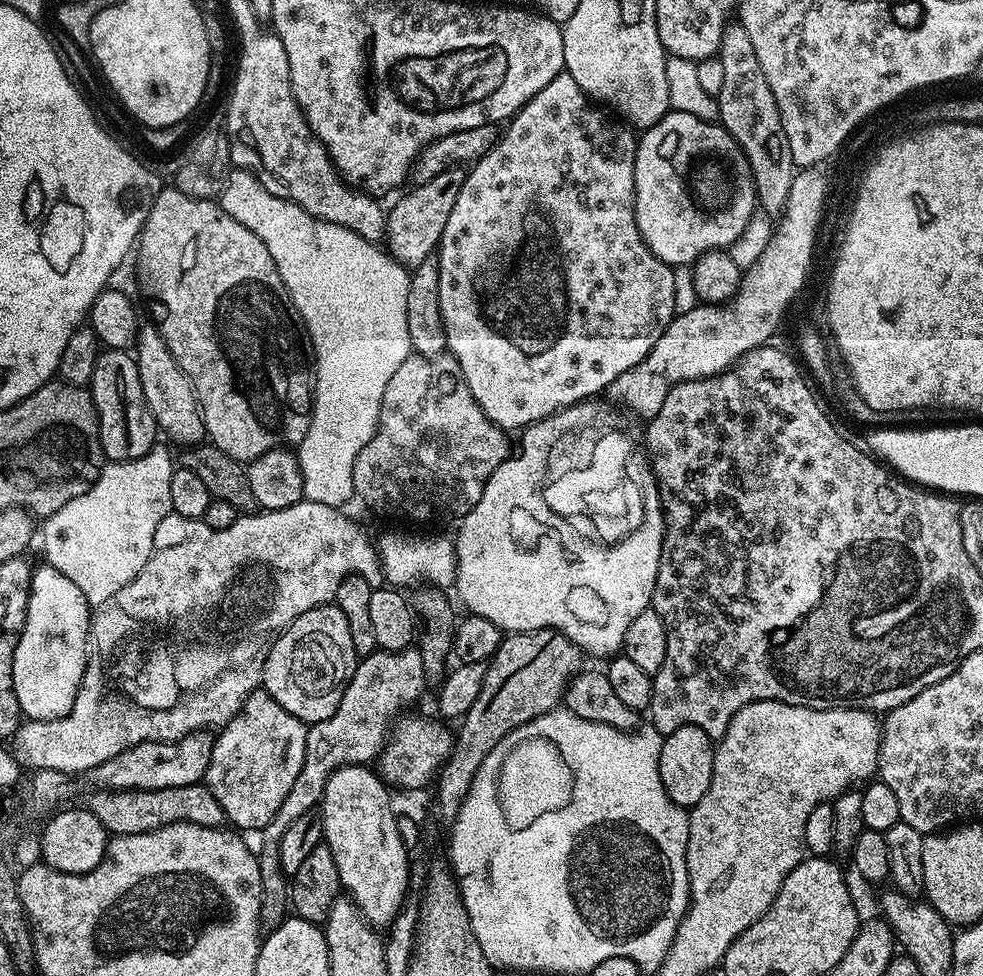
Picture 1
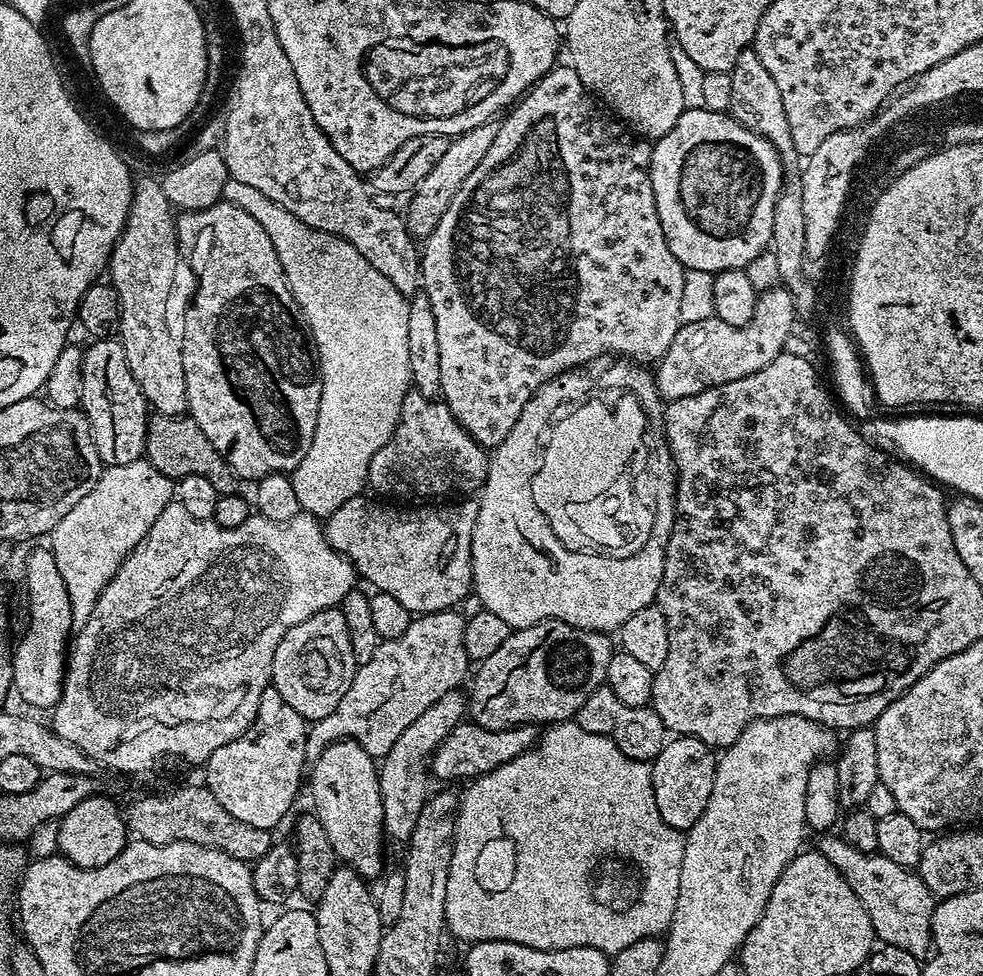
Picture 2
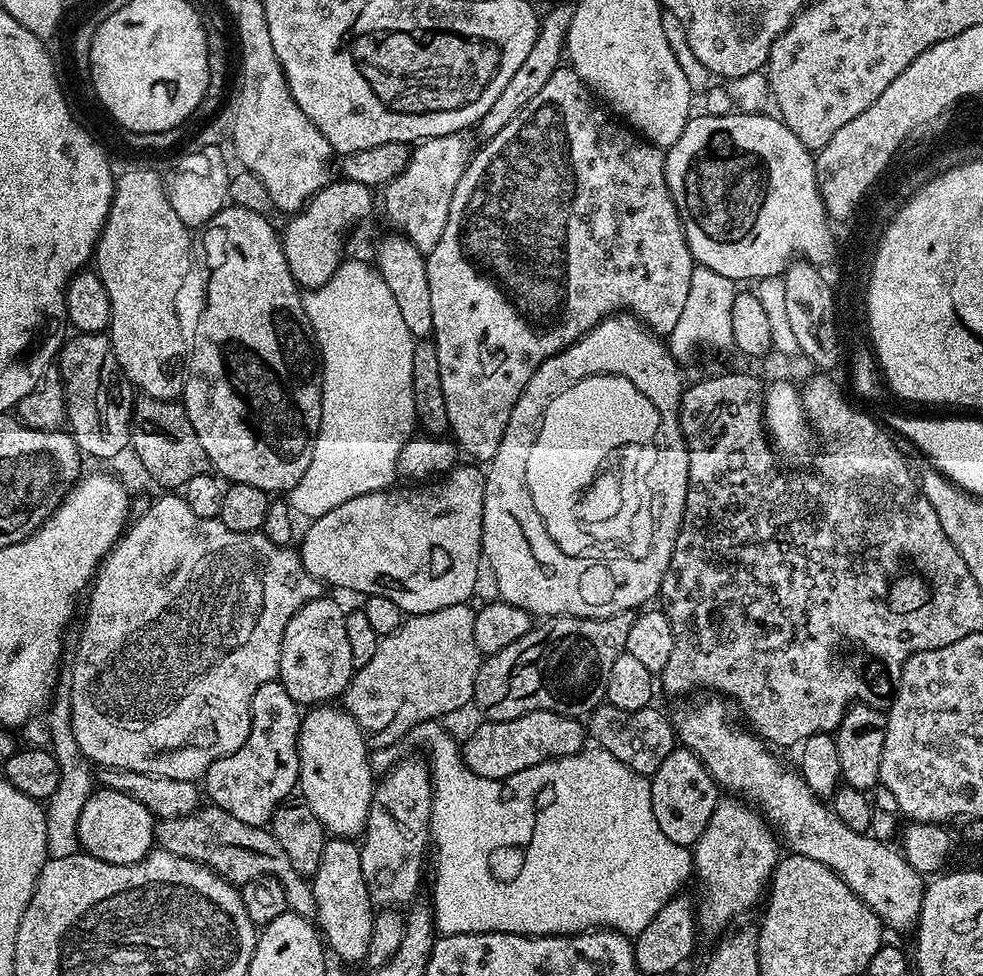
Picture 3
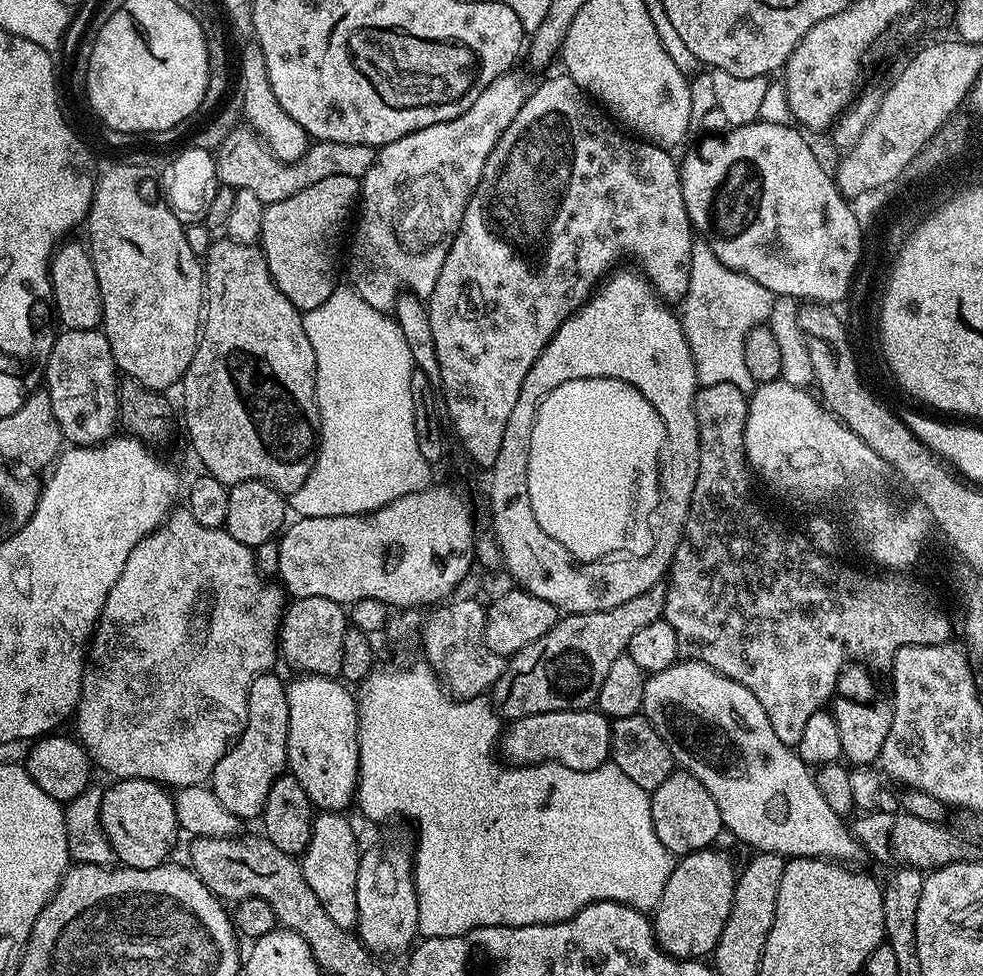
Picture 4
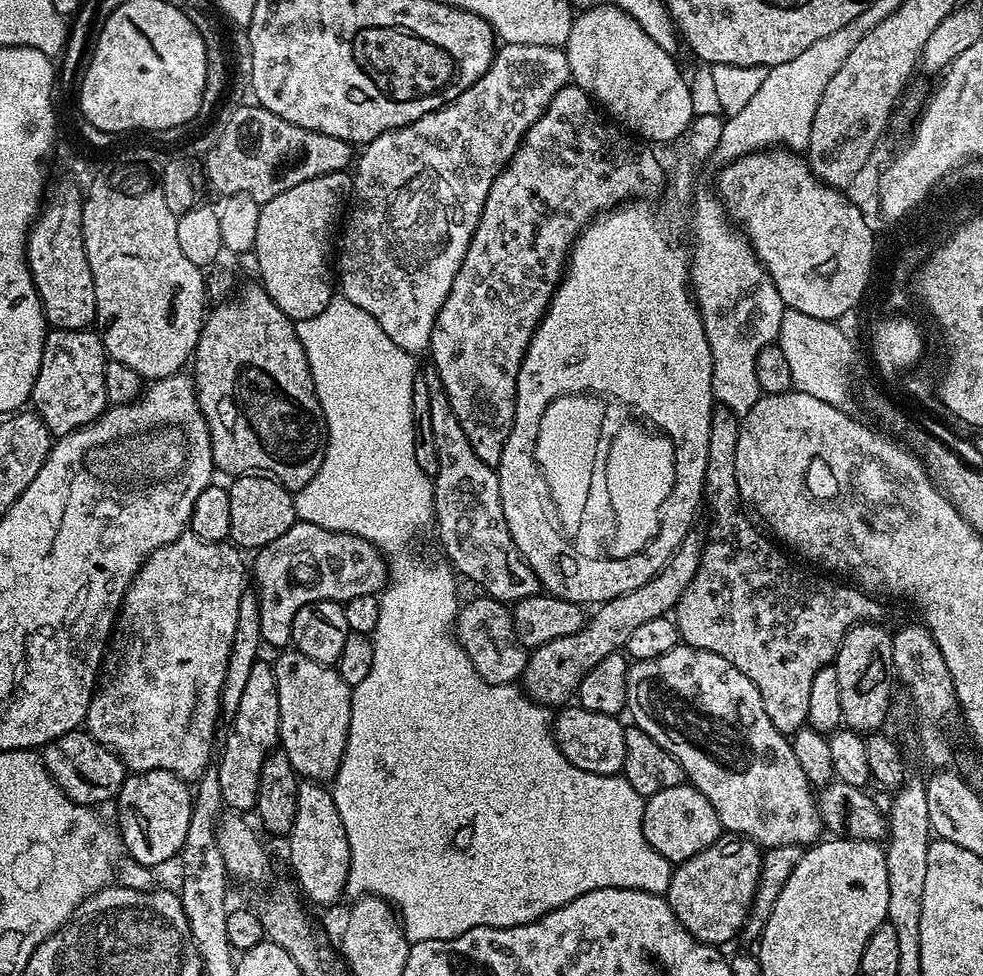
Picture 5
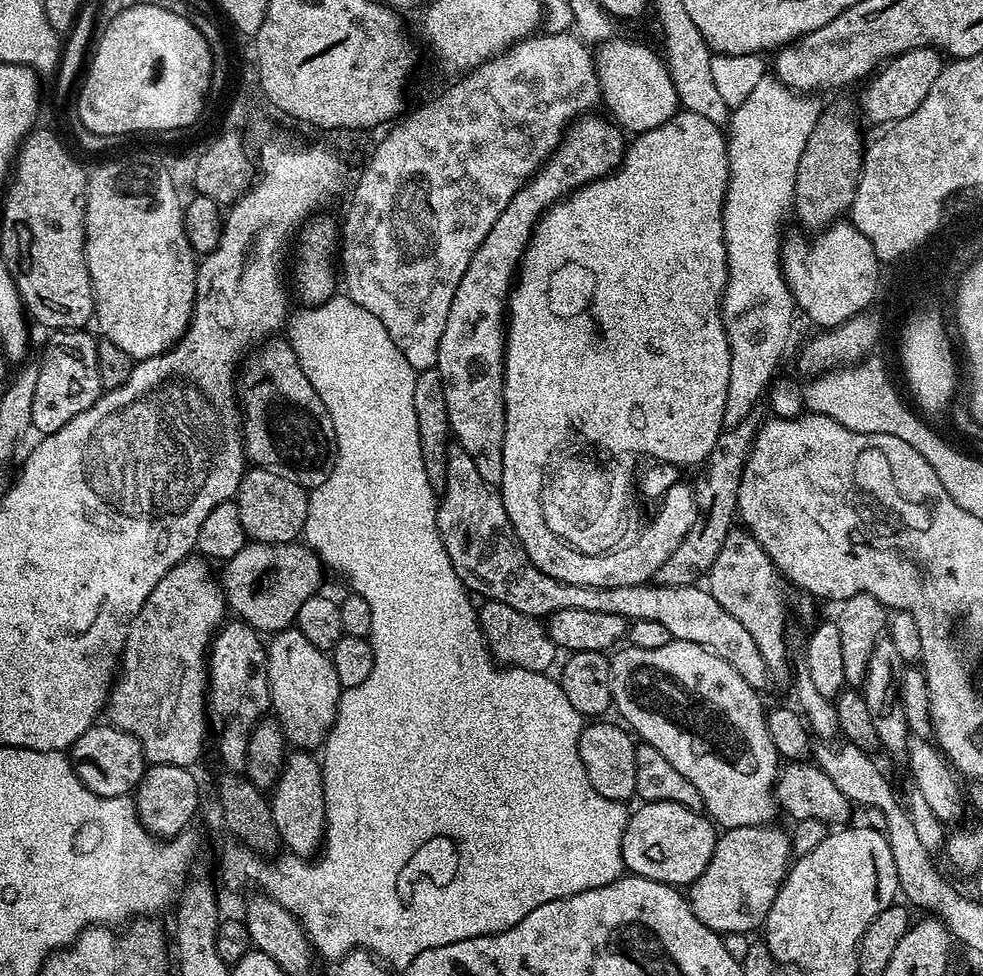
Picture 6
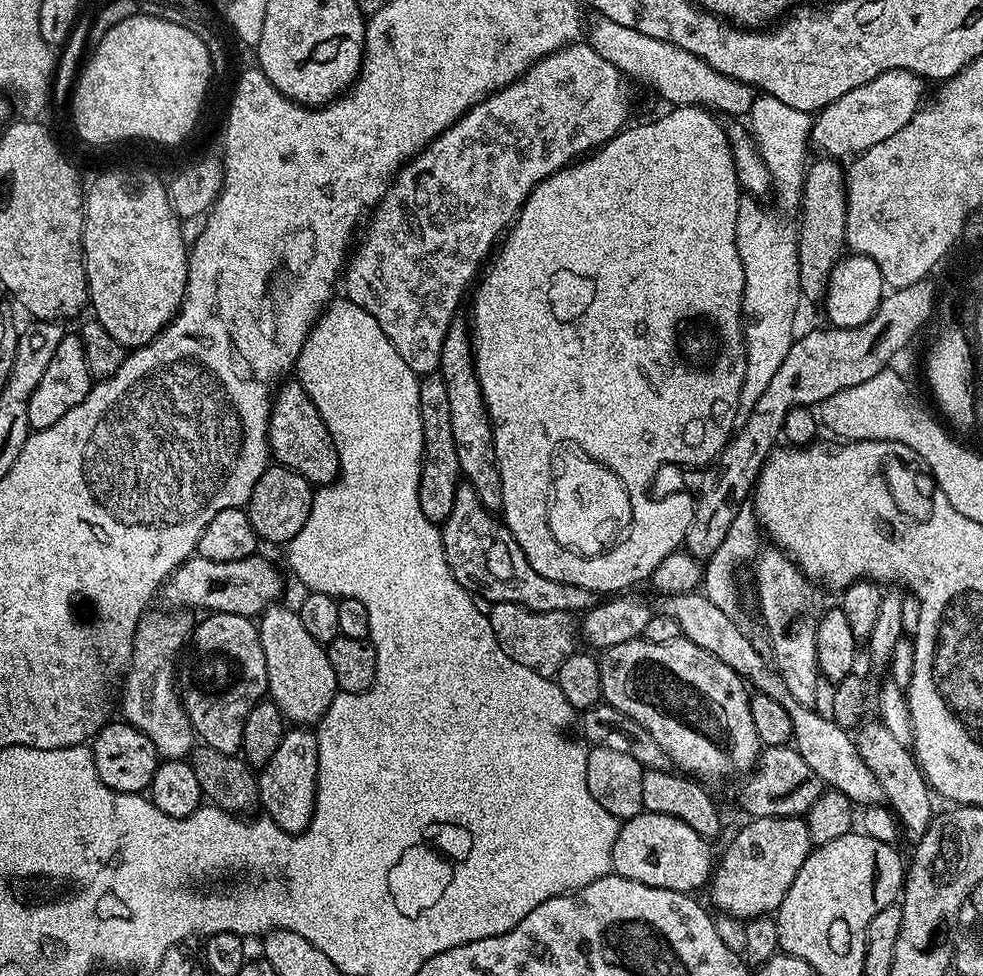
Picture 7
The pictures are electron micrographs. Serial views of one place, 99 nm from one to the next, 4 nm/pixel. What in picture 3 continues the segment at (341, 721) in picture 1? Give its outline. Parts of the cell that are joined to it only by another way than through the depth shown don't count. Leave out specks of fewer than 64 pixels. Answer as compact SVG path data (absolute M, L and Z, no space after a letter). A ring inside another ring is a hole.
M468 602L446 606L430 614L408 616L400 628L394 630L394 634L381 639L378 650L374 650L374 658L370 658L366 666L355 669L352 683L343 694L342 704L362 726L376 728L376 733L370 736L373 745L388 746L384 744L402 739L407 732L409 735L416 725L439 721L444 718L440 716L448 716L473 703L474 686L482 663L480 651L474 642L475 617L476 608Z

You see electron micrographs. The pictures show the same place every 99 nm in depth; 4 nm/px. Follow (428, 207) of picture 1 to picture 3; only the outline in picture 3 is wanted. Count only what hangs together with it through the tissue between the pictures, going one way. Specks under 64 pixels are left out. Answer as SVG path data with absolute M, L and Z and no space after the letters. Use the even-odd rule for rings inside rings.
M571 3L556 4L548 13L540 16L538 38L534 42L529 56L523 60L522 66L518 66L514 78L510 78L510 82L506 82L506 90L502 90L502 94L498 94L494 106L490 106L490 110L486 110L486 114L480 119L478 131L481 132L481 137L487 138L498 134L498 130L502 130L502 126L506 126L506 122L510 122L510 118L514 118L514 114L518 114L518 110L522 110L522 106L526 106L526 102L530 102L530 98L534 98L534 94L538 94L538 90L542 90L542 86L546 86L546 82L550 82L550 74L554 74L557 68L561 67L566 56L572 9Z

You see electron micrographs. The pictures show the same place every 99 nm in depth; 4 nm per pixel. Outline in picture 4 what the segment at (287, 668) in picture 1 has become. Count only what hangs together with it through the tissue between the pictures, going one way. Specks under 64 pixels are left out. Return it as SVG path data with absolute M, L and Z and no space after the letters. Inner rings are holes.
M296 598L287 605L278 633L278 652L295 671L309 676L339 677L344 635L350 626L345 609L330 598Z

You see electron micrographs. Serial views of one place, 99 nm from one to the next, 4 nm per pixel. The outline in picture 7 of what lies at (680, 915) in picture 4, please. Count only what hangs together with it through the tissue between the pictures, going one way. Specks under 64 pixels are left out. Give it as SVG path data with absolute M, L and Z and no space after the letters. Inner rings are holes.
M757 816L733 838L710 877L712 900L726 916L745 922L775 913L814 845L808 825L794 816Z

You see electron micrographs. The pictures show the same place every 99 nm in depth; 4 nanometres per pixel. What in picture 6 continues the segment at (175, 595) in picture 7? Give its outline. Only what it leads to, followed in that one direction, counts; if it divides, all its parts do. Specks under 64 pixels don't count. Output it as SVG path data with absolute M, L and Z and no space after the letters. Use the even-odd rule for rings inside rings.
M300 542L290 544L258 544L245 543L234 558L223 565L224 573L219 573L218 583L223 591L227 607L237 612L239 619L255 628L261 634L275 634L284 628L293 627L298 610L306 598L317 595L321 591L320 579L326 575L319 556L311 548Z

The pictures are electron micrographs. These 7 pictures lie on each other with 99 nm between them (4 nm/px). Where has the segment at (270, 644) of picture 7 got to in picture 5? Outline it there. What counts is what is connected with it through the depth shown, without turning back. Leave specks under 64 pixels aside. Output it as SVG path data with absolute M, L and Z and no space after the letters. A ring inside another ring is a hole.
M284 650L274 660L280 715L279 747L290 758L297 777L308 782L328 782L335 777L346 750L350 730L352 688L342 682L335 667L319 664L306 654Z

